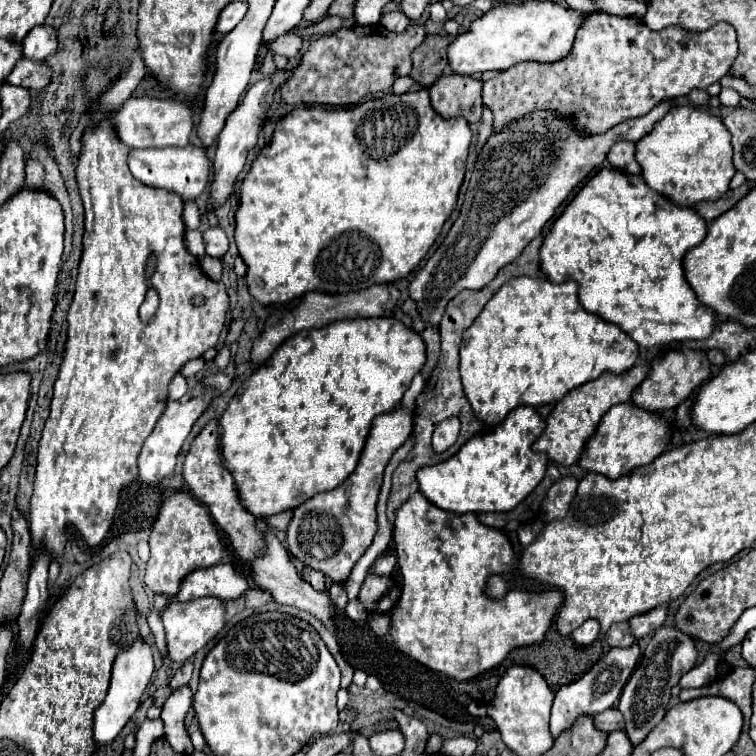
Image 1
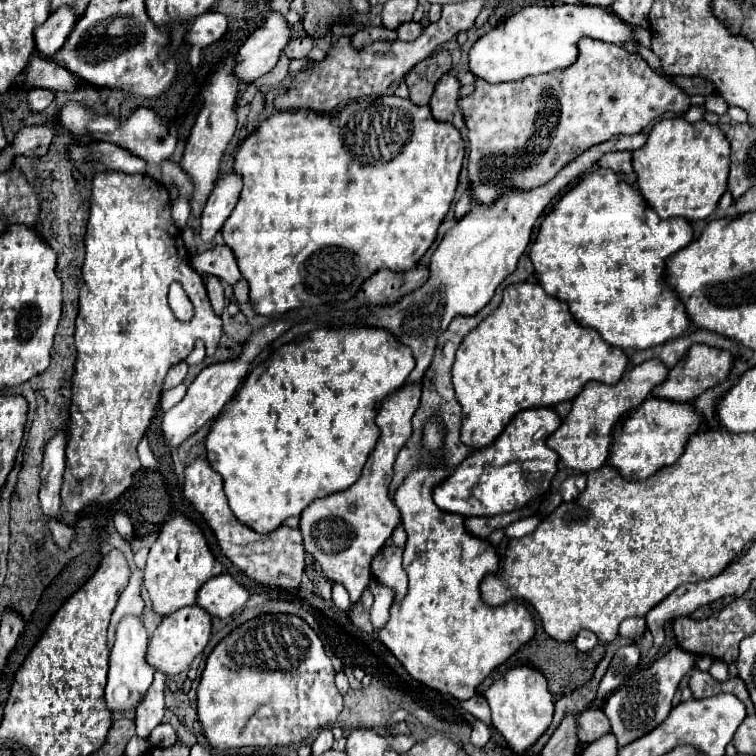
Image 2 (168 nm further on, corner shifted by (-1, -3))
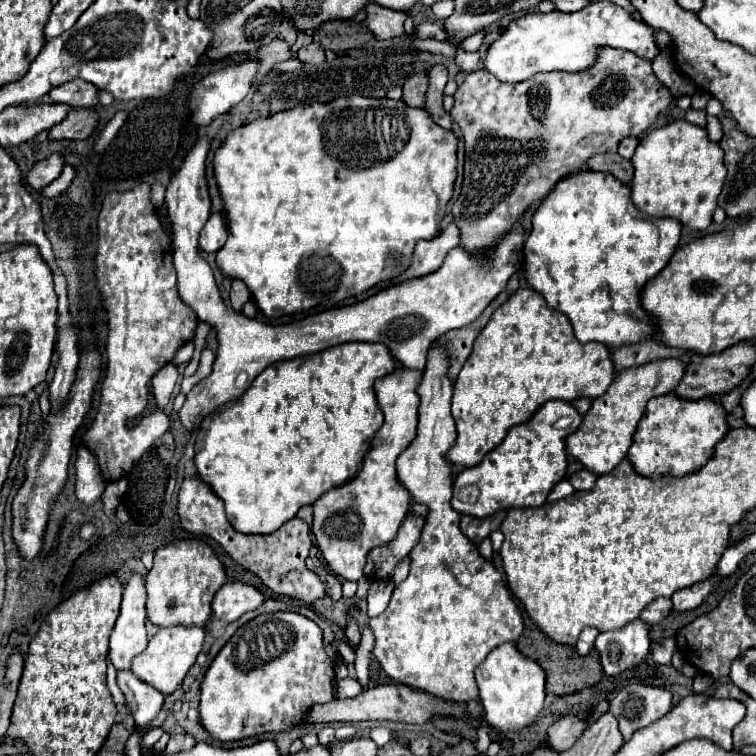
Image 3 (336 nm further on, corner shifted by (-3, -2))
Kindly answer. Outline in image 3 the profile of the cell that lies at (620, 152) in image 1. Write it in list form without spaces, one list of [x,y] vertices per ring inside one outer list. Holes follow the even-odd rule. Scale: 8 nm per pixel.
[[[596,154],[588,160],[588,168],[612,174],[622,184],[630,184],[630,178],[632,178],[632,172],[634,172],[632,162],[622,158],[620,154]]]

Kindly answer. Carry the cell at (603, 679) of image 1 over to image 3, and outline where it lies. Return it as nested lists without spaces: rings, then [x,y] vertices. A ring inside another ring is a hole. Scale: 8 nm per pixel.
[[[634,620],[620,630],[602,632],[598,634],[594,646],[600,652],[606,676],[628,672],[650,652],[650,624]]]

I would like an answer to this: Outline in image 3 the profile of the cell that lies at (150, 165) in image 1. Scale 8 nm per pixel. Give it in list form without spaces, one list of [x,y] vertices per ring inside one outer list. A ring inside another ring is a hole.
[[[52,154],[50,158],[36,162],[26,176],[26,184],[34,190],[42,190],[44,186],[48,186],[52,180],[56,180],[60,176],[64,164],[66,164],[64,154]]]

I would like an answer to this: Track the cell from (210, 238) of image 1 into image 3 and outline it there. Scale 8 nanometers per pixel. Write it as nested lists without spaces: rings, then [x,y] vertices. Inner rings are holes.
[[[232,282],[230,306],[232,306],[236,312],[240,312],[248,300],[250,300],[250,292],[248,292],[246,284],[244,284],[244,282]]]

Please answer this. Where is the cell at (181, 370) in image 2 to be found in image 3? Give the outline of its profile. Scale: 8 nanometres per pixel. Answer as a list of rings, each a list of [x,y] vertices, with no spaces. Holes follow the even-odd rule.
[[[166,364],[154,374],[154,378],[152,378],[152,394],[154,394],[154,400],[156,400],[156,408],[160,412],[170,402],[176,380],[178,380],[178,368],[174,364]]]

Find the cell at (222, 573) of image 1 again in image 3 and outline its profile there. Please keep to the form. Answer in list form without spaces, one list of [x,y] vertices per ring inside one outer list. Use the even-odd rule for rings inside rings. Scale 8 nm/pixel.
[[[226,582],[212,600],[214,616],[226,622],[238,620],[242,614],[262,606],[264,596],[250,584]]]

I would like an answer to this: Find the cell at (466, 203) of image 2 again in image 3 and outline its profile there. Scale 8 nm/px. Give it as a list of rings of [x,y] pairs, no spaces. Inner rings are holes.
[[[450,224],[448,228],[444,228],[436,238],[432,240],[424,240],[424,242],[418,242],[416,250],[414,250],[414,258],[412,258],[412,264],[410,268],[400,274],[394,284],[400,284],[400,282],[406,282],[406,280],[412,280],[416,276],[426,276],[426,274],[432,274],[434,270],[438,270],[444,262],[444,256],[454,248],[458,246],[458,228],[456,224]]]

